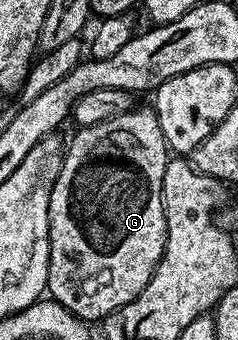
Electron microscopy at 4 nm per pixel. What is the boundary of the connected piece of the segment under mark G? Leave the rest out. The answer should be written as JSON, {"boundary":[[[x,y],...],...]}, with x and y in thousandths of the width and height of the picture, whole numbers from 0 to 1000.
{"boundary":[[[626,309],[588,315],[466,344],[416,368],[336,376],[319,388],[328,397],[294,421],[286,412],[256,506],[214,556],[214,591],[206,594],[206,838],[197,856],[223,888],[244,891],[252,903],[277,903],[294,921],[345,944],[378,944],[374,938],[433,944],[450,929],[479,926],[517,897],[567,885],[567,874],[584,874],[584,862],[601,862],[618,826],[634,826],[702,721],[702,638],[685,615],[676,559],[685,556],[685,509],[710,482],[718,447],[710,429],[693,424],[685,379],[668,379],[660,329]]]}

